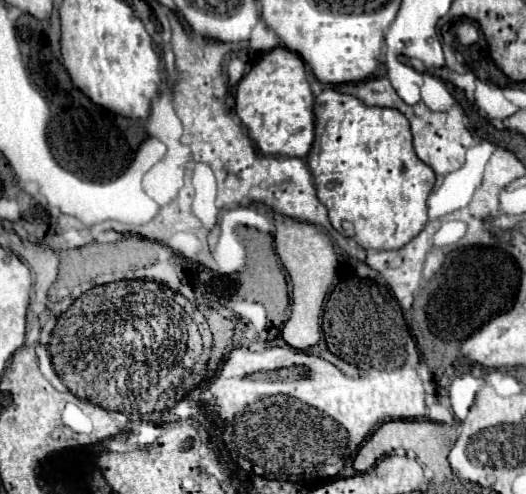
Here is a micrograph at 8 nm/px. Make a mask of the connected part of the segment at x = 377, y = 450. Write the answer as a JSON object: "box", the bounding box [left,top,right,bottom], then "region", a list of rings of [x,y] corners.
{"box":[353,421,455,471],"region":[[[387,421],[383,423],[365,443],[363,447],[359,449],[355,461],[353,461],[353,469],[355,471],[367,471],[375,465],[375,461],[381,457],[381,455],[387,455],[395,449],[405,449],[405,451],[411,451],[417,455],[417,461],[419,463],[447,463],[447,455],[455,443],[455,427],[445,427],[445,425],[439,425],[439,423],[431,423],[431,421]]]}

